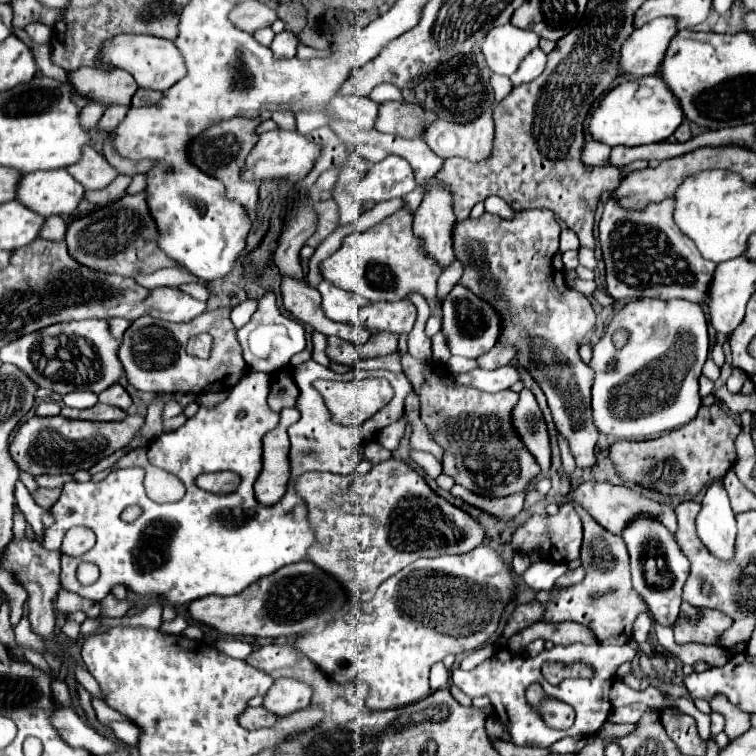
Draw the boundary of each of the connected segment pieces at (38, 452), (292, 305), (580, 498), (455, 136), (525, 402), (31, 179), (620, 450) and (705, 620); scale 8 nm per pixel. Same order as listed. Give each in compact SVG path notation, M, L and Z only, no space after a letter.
M63 416L53 418L29 418L15 434L11 442L11 456L21 470L37 474L73 474L77 470L89 470L99 460L125 448L129 440L141 428L141 416L127 416L119 422L83 422L67 420Z
M285 276L281 282L281 294L283 294L285 310L289 310L297 320L309 324L313 330L325 336L339 336L357 346L363 346L371 336L367 328L341 324L325 318L323 312L319 310L319 292L311 288L305 278Z
M607 484L607 488L591 488L591 494L575 494L575 502L581 504L597 524L617 536L621 536L639 514L661 520L663 512L657 502L641 496L639 488L613 484Z
M487 108L477 120L465 124L437 120L425 130L423 140L443 160L451 156L483 160L491 152L493 128L493 108Z
M527 388L519 392L519 402L515 406L515 428L519 430L519 434L523 434L523 442L529 448L529 452L535 456L535 460L539 462L541 470L547 472L551 462L547 426L535 396Z
M37 170L25 174L17 200L43 216L73 214L85 196L85 188L67 170Z
M711 404L701 406L699 414L689 424L659 438L613 442L609 446L609 458L623 484L639 484L665 496L693 498L705 484L711 484L715 478L723 478L723 474L733 466L737 458L735 438L739 432L739 420L721 410L719 404Z
M703 608L701 616L691 622L689 618L679 616L675 622L675 642L699 642L699 644L715 644L717 638L733 624L731 618L727 618L723 612Z

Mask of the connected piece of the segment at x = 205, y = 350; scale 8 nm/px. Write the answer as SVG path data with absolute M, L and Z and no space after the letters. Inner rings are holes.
M199 334L195 338L191 338L191 342L187 344L187 354L197 356L197 358L207 358L211 350L211 336L209 334Z

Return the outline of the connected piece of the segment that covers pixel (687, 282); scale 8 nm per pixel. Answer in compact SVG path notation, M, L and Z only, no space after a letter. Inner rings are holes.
M673 198L649 202L643 210L627 210L617 200L605 202L599 220L599 242L605 262L605 284L611 298L681 298L701 306L707 302L717 264L705 260L695 244L675 226L673 210Z

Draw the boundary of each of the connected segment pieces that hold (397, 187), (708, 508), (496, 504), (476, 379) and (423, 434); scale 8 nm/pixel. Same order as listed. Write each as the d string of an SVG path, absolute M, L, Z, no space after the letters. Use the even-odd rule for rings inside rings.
M387 156L385 160L373 164L359 182L347 186L347 192L361 202L383 202L401 198L413 188L415 180L409 162L401 156Z
M715 480L703 496L701 512L697 516L697 534L711 554L717 558L731 558L737 526L721 480Z
M455 484L451 488L451 494L463 498L465 502L493 514L493 516L499 516L501 520L511 520L513 516L517 516L521 510L523 510L523 504L525 504L525 498L527 498L527 490L523 492L517 492L517 494L511 494L511 496L503 496L503 498L489 498L489 496L481 496L481 494L473 494L469 492L467 488Z
M505 364L495 370L475 368L465 374L451 374L451 380L459 382L459 384L477 386L479 390L485 390L485 392L501 392L501 390L511 388L521 378L519 378L519 370L515 364Z
M407 420L407 422L411 424L411 448L413 450L427 450L441 460L443 450L431 440L431 436L427 434L427 428L423 428L423 422L421 420Z

